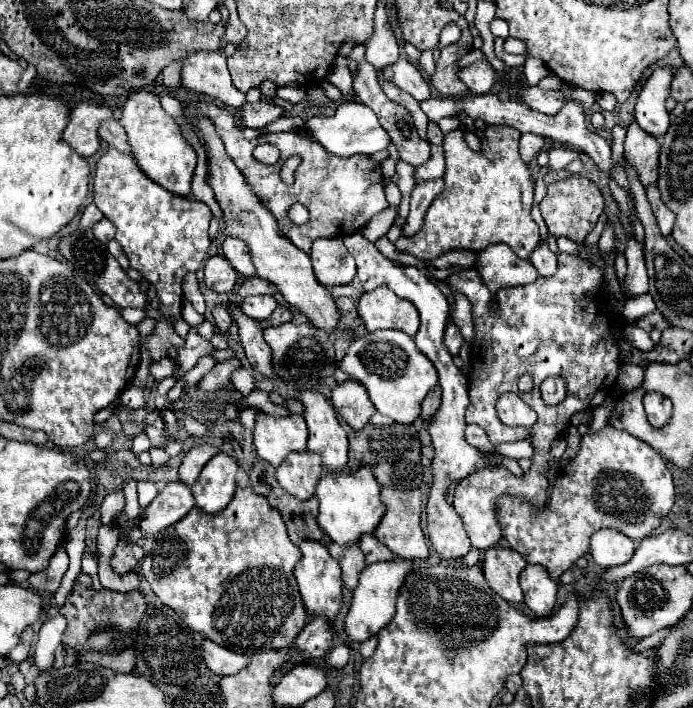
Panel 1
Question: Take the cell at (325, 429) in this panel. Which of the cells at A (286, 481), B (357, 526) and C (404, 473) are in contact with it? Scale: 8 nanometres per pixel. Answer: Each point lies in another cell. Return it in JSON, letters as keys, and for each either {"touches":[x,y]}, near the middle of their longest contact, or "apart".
{"A":{"touches":[320,458]},"B":{"touches":[335,471]},"C":{"touches":[347,440]}}

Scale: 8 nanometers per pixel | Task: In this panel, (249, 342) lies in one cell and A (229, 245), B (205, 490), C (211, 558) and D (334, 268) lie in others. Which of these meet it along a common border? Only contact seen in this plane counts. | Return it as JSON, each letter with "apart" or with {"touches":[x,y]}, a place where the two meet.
{"A":"apart","B":"apart","C":"apart","D":"apart"}

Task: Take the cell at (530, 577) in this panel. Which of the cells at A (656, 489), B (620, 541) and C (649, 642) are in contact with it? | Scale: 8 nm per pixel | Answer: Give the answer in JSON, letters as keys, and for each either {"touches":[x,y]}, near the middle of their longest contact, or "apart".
{"A":{"touches":[545,570]},"B":"apart","C":"apart"}

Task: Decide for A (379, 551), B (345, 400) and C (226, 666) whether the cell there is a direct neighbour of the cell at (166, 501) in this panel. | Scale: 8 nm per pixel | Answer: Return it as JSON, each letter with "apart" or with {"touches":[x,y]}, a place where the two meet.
{"A":"apart","B":"apart","C":"apart"}

